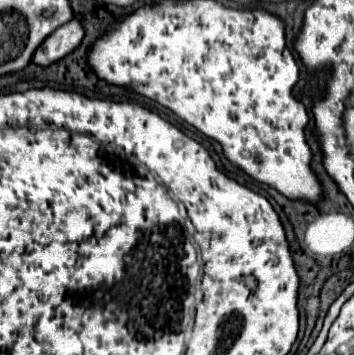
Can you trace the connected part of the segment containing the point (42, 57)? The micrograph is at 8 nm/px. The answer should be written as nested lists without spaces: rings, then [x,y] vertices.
[[[70,20],[68,24],[56,28],[46,40],[44,44],[40,44],[40,48],[36,48],[32,62],[38,66],[50,66],[52,62],[64,58],[66,54],[70,54],[80,40],[84,38],[84,28],[78,20]]]

